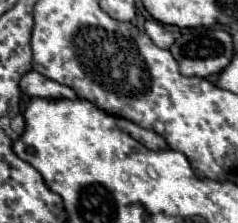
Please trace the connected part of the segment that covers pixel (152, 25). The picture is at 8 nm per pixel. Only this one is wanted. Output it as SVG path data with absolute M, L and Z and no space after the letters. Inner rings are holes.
M149 19L149 21L145 21L145 31L147 31L147 35L153 39L153 43L157 45L157 47L161 47L161 49L169 49L171 45L173 45L173 33L171 31L167 31L159 21L155 21L155 19Z

